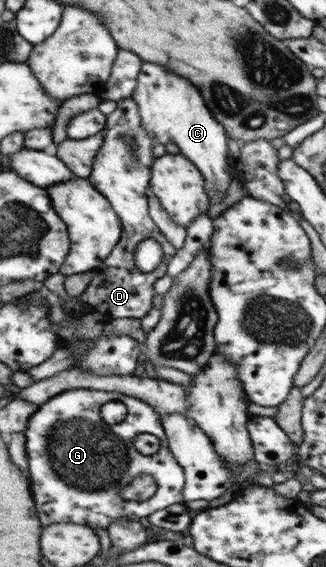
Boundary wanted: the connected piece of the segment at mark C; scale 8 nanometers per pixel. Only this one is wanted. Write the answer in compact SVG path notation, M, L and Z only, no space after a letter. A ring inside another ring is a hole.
M143 62L136 88L130 98L138 105L142 129L148 131L149 137L156 144L165 145L173 141L180 148L181 154L191 160L202 173L210 200L220 203L234 178L226 145L228 138L222 124L206 108L200 90L192 86L186 78L180 78L160 64Z

